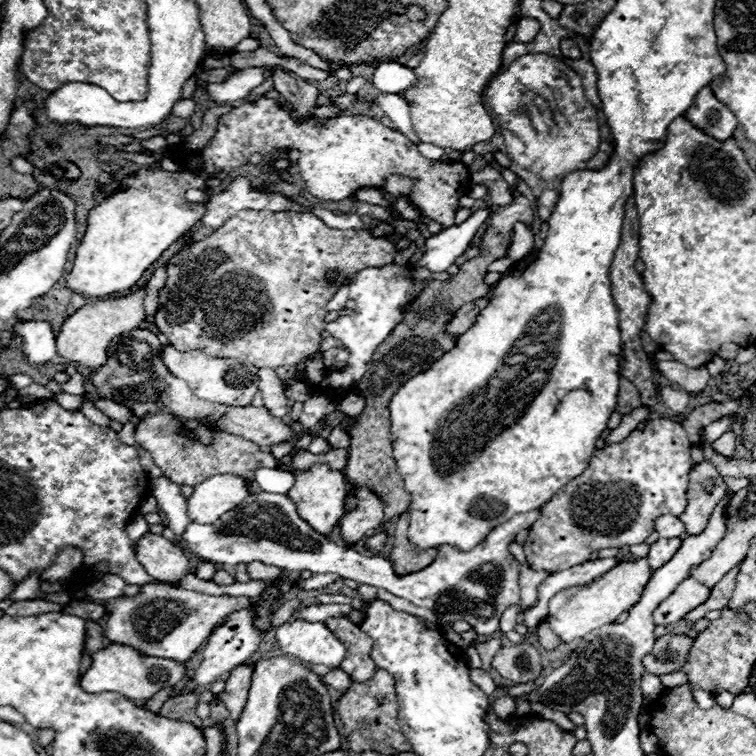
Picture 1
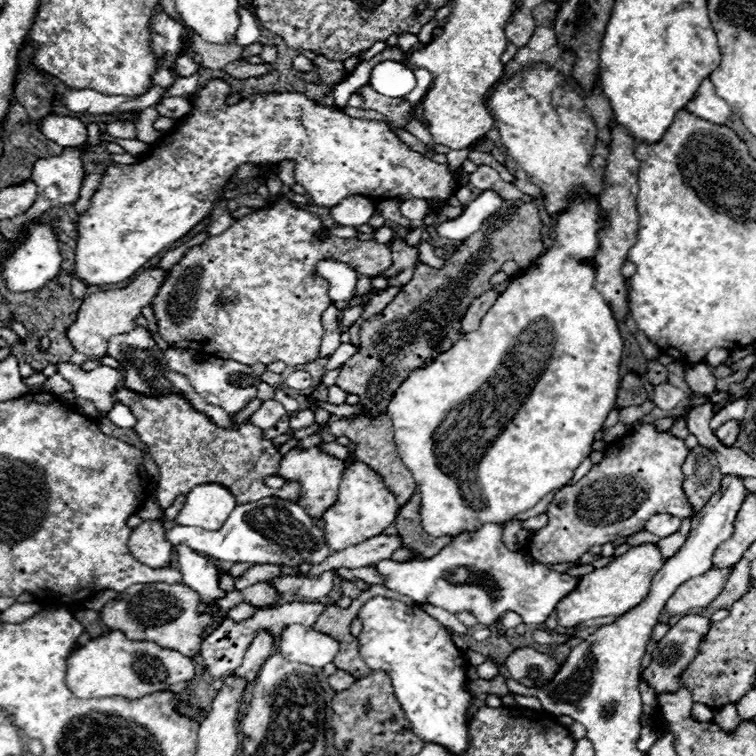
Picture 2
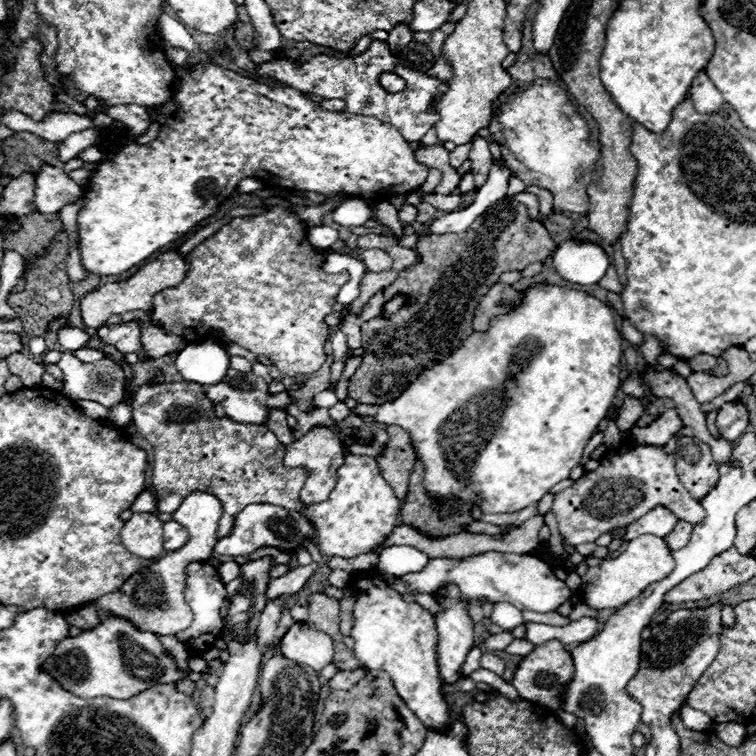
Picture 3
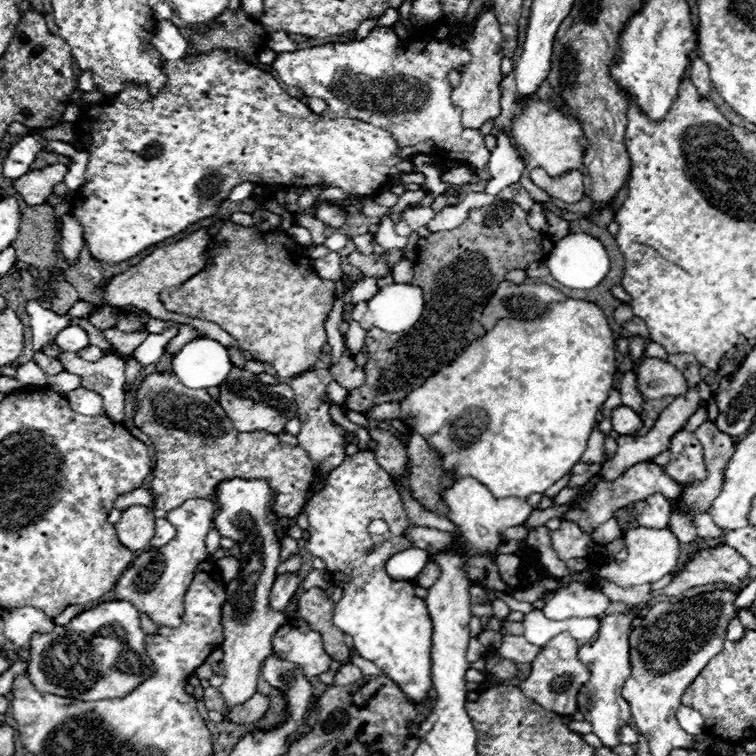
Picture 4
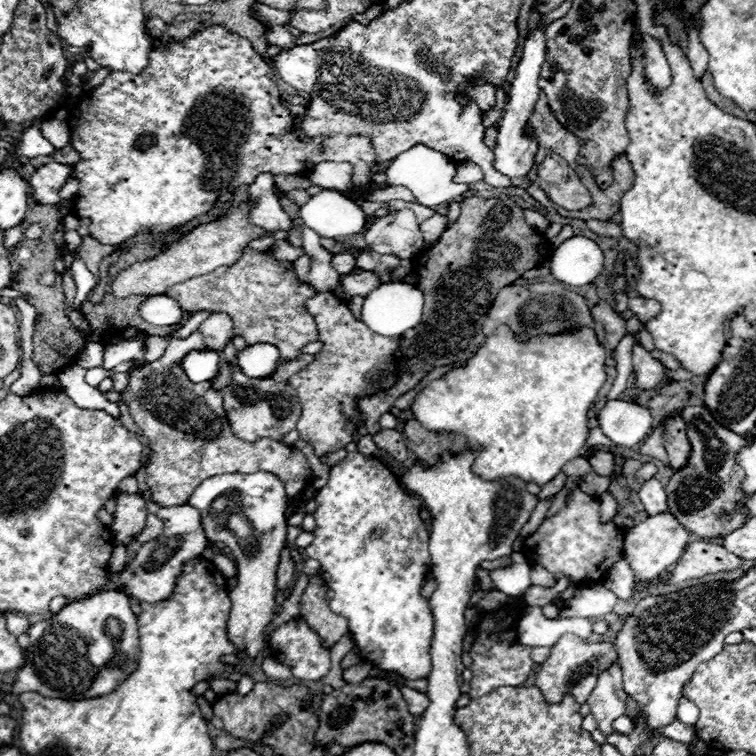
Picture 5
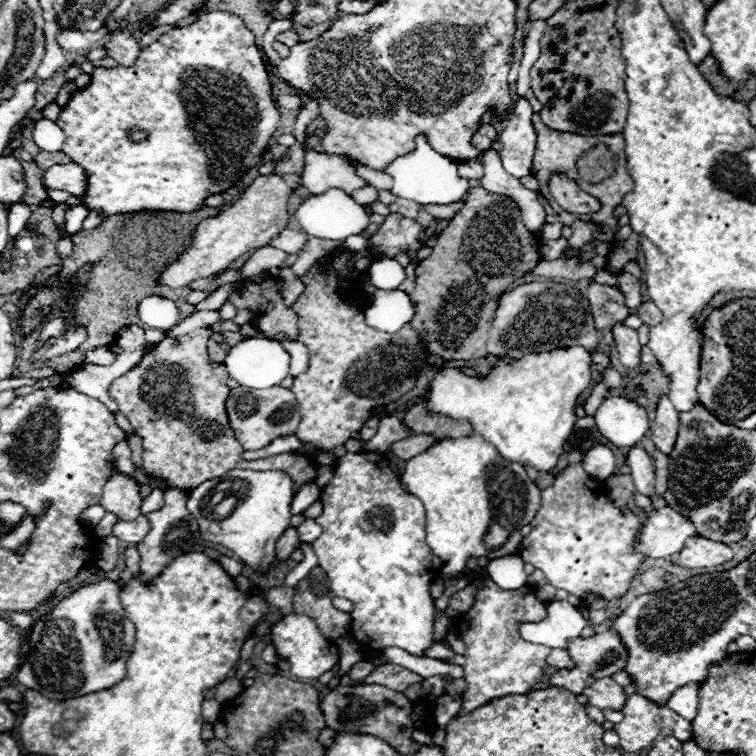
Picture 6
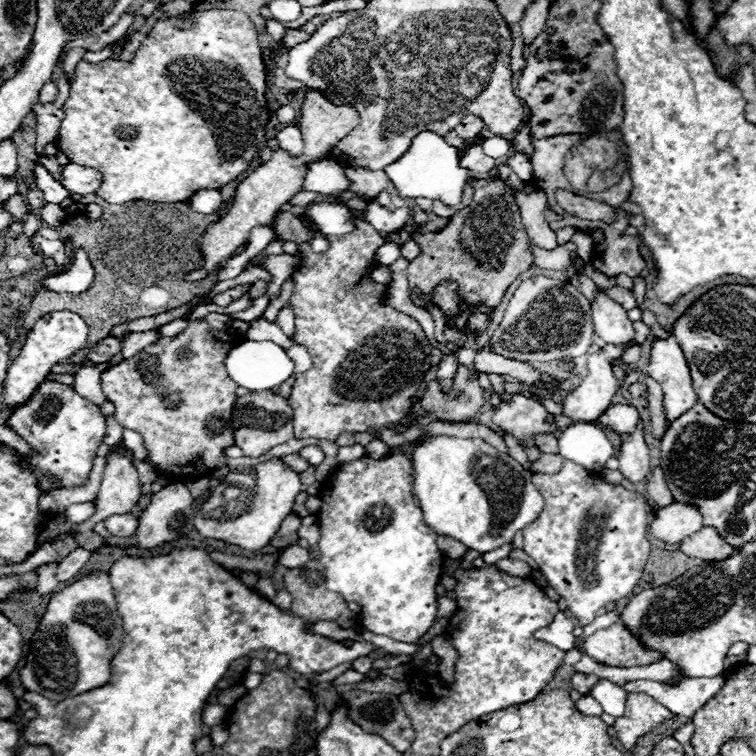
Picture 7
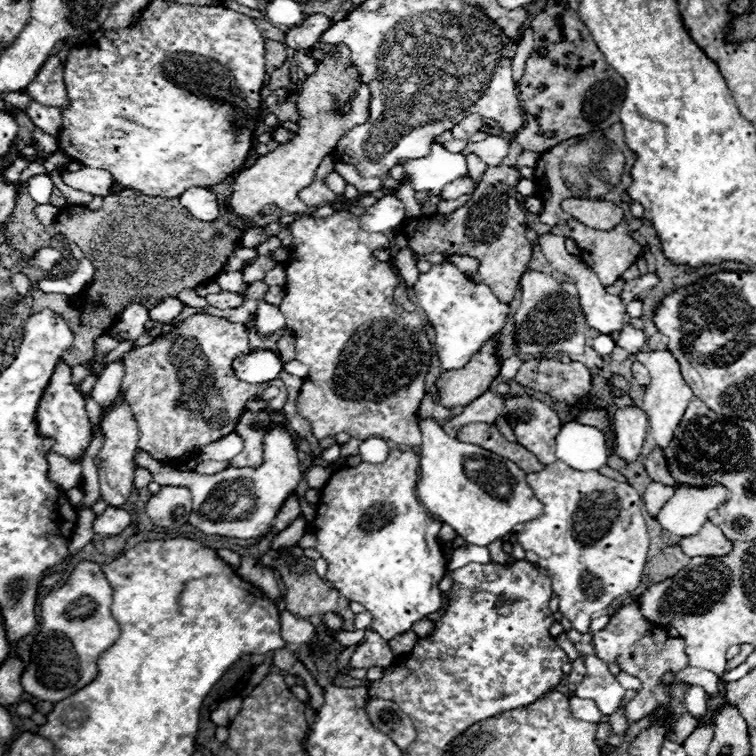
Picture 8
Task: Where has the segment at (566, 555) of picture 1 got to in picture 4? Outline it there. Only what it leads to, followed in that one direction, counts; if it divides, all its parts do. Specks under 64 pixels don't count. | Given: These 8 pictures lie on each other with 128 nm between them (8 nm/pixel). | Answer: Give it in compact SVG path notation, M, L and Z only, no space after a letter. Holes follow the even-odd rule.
M638 462L636 466L630 466L620 478L616 480L604 480L602 476L592 476L590 482L586 486L578 486L578 488L564 488L556 498L554 498L554 504L556 506L562 506L562 504L570 504L574 502L578 496L586 496L582 502L578 502L574 508L570 508L562 518L568 520L568 522L574 522L580 526L580 530L584 534L594 534L594 530L608 522L610 518L614 518L616 510L620 508L626 508L630 504L638 504L638 502L644 502L648 500L650 496L654 494L662 494L672 506L676 506L676 502L680 500L680 496L684 494L682 490L682 484L678 484L668 472L664 466L656 464L656 462ZM706 512L696 514L696 516L692 518L692 524L694 524L694 528L698 530L698 536L718 536L718 534L720 534L720 530L716 528L716 524L712 522L712 518L710 518Z

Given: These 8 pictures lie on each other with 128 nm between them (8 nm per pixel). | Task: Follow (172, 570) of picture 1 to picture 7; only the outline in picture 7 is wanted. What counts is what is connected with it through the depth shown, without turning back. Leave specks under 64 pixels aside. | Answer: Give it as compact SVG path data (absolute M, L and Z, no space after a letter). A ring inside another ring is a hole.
M112 450L104 468L102 486L96 494L96 514L90 518L94 524L106 520L112 514L130 514L140 498L138 472L132 460Z

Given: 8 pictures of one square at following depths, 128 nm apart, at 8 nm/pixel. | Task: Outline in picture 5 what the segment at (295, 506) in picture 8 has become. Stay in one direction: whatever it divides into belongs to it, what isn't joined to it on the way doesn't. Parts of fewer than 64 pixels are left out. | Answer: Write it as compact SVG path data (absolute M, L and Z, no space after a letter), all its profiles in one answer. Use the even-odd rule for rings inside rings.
M286 546L280 554L280 566L278 566L278 580L276 580L276 590L286 590L294 578L296 578L296 564L290 558L290 548Z

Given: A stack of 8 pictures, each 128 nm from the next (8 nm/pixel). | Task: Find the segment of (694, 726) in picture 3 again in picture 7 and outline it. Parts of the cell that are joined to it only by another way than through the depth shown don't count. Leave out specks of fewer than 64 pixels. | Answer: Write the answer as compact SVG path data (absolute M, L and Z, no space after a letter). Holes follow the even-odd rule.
M728 672L716 676L716 678L688 678L678 684L662 684L656 680L644 680L644 682L628 682L624 686L626 692L644 692L652 696L656 702L664 704L668 710L672 710L678 716L692 718L698 708L702 708L722 686Z

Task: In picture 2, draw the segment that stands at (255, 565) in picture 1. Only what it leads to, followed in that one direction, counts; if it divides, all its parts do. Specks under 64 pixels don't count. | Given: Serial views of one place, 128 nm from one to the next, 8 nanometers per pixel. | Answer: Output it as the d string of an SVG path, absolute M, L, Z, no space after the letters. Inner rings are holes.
M252 566L250 570L244 572L244 576L234 578L234 585L237 590L242 590L260 582L260 580L274 578L274 576L280 576L280 568L278 566Z

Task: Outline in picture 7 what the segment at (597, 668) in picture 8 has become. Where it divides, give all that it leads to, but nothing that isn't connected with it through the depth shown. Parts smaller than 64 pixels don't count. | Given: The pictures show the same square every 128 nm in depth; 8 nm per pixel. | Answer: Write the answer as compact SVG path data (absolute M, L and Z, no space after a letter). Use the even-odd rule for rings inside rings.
M600 680L596 688L592 688L592 698L596 698L600 702L600 706L604 708L606 714L620 718L624 716L624 704L626 704L626 690L608 682L608 680Z

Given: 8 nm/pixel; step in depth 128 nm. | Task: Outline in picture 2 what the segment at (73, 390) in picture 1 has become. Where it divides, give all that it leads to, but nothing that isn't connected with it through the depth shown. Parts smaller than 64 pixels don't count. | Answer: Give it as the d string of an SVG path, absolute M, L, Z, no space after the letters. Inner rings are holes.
M57 372L44 382L44 387L47 392L55 395L72 390L71 385Z

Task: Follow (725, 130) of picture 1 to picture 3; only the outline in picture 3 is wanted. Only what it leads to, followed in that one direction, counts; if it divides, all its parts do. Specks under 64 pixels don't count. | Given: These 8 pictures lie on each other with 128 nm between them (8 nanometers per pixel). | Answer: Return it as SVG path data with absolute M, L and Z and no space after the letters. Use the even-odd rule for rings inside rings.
M700 72L696 76L696 82L692 82L690 98L700 114L718 114L724 104L720 90L710 82L710 78L704 72Z

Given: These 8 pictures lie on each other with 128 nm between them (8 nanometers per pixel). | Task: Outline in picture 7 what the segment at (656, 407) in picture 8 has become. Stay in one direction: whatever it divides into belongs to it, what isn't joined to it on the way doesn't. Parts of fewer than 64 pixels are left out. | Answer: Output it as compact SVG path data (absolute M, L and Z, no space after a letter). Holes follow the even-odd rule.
M672 334L652 342L648 374L664 390L664 408L670 422L696 404L698 396L692 386L688 360Z

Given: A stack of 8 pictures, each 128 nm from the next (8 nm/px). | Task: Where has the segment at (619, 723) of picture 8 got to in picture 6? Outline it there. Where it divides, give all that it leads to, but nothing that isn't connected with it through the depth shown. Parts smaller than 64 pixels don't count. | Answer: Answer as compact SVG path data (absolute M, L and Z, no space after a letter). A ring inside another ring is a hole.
M632 694L624 704L624 722L614 726L620 738L620 748L624 752L638 752L650 746L662 730L672 730L680 742L692 740L692 724L680 718L670 708L658 708L654 702L644 700L644 696Z

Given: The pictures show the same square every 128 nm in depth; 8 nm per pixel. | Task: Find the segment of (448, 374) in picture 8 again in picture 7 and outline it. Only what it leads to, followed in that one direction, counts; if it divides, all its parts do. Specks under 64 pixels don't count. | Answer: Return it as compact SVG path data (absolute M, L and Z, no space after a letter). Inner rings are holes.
M458 366L454 384L456 384L456 388L460 388L464 392L464 396L452 400L440 392L438 380L432 380L428 384L428 390L420 398L422 416L432 414L432 416L436 416L436 420L472 422L472 418L484 404L484 390L480 388L478 380L474 376L470 376L470 372L464 366Z

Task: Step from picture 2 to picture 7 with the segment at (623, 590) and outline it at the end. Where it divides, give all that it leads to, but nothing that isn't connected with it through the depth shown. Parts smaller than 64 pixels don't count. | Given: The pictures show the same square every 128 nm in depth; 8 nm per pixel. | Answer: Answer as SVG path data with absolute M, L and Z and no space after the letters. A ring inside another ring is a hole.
M674 502L656 512L656 518L650 522L650 536L664 544L680 544L682 538L702 528L702 516L696 506L684 506Z

